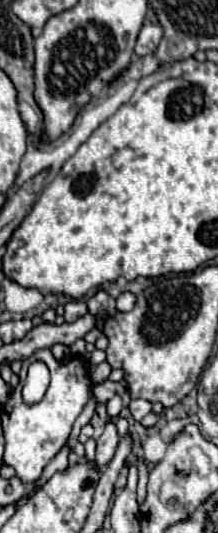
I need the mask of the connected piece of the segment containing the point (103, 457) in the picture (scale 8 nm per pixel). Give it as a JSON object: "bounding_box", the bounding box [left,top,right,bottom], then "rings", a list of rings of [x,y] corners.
{"bounding_box":[96,422,120,470],"rings":[[[110,422],[104,430],[104,434],[98,438],[98,446],[96,446],[96,468],[98,470],[102,470],[110,464],[110,458],[114,458],[118,442],[120,442],[120,436],[116,432],[114,422]]]}

